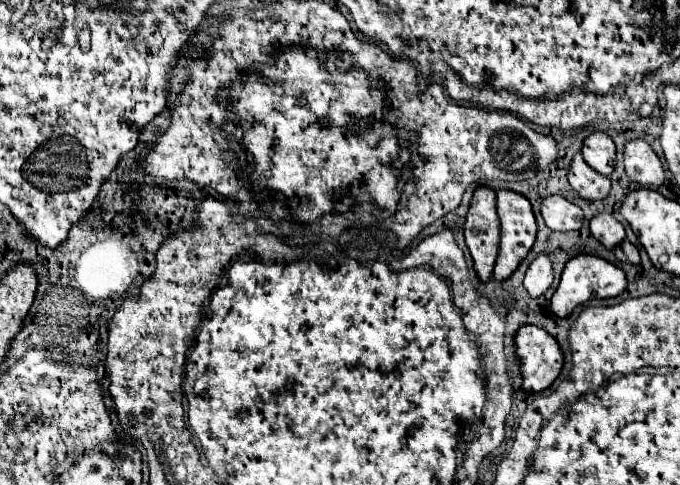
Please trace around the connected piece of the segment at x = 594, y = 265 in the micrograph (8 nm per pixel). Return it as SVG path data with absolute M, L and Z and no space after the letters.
M578 254L576 258L568 260L562 272L560 284L552 296L552 310L558 318L568 318L578 304L590 298L612 298L612 296L622 294L624 290L626 290L626 274L622 268L592 254Z

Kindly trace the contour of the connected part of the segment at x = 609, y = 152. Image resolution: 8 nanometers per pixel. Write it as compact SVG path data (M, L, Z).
M594 132L584 140L582 156L596 172L610 176L616 166L616 146L604 132Z

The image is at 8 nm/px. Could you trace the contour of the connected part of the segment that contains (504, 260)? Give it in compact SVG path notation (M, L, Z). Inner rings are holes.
M498 190L498 218L500 218L500 252L494 266L498 280L508 278L530 252L536 240L536 218L530 200L512 190Z

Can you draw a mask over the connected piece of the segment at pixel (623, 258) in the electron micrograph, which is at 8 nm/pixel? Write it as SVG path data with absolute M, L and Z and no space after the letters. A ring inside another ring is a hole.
M624 240L620 246L616 246L614 254L616 254L616 258L618 258L620 262L630 262L630 264L638 264L638 262L640 262L638 248L636 248L632 242L628 242L628 240Z

